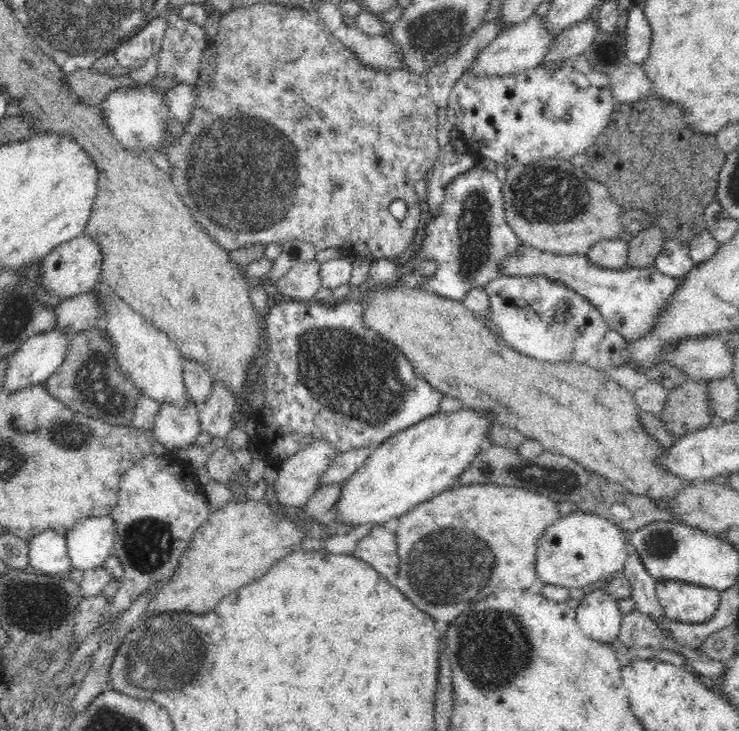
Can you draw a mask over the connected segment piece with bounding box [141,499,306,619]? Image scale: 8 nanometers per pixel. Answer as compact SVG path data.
M263 500L234 501L211 511L182 553L175 575L149 601L141 619L168 612L206 614L230 592L262 578L276 561L298 550L306 531L275 514Z

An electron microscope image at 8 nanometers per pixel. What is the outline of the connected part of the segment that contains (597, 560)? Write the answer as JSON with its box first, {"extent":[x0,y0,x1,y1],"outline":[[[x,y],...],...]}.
{"extent":[536,511,629,588],"outline":[[[586,511],[558,518],[540,535],[537,542],[536,574],[538,585],[581,588],[615,576],[629,557],[626,531],[619,525]]]}

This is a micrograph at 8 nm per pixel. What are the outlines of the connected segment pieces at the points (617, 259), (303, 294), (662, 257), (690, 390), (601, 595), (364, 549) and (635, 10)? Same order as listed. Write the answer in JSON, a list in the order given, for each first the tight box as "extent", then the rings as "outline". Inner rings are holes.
[{"extent":[587,239,628,270],"outline":[[[623,239],[604,240],[596,242],[587,258],[596,267],[608,270],[622,270],[628,268],[628,243]]]},{"extent":[277,260,322,302],"outline":[[[310,260],[308,262],[300,262],[294,266],[291,266],[291,270],[286,272],[277,283],[277,290],[287,300],[298,302],[311,302],[314,301],[314,295],[322,285],[322,278],[320,277],[320,262],[316,260]]]},{"extent":[654,239,696,279],"outline":[[[677,239],[665,241],[654,265],[661,274],[674,279],[686,277],[696,266],[691,258],[689,246],[689,242],[682,243]]]},{"extent":[660,379,712,438],"outline":[[[688,379],[681,386],[669,390],[660,417],[674,436],[679,438],[703,429],[712,420],[708,383]]]},{"extent":[576,589,622,643],"outline":[[[604,589],[585,593],[576,609],[576,623],[582,633],[596,641],[612,643],[619,636],[622,618],[618,599]]]},{"extent":[353,525,399,582],"outline":[[[381,525],[374,526],[370,532],[360,539],[353,555],[368,563],[384,578],[392,582],[396,578],[399,566],[397,540],[394,529],[386,529]]]},{"extent":[625,4,652,65],"outline":[[[631,4],[625,30],[625,55],[629,62],[641,65],[647,58],[652,45],[651,28],[642,4]]]}]

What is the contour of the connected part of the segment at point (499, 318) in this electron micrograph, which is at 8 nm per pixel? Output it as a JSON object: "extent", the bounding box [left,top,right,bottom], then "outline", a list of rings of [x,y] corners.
{"extent":[485,276,609,367],"outline":[[[500,276],[485,286],[490,300],[487,326],[510,348],[520,354],[552,363],[575,362],[580,365],[598,367],[597,350],[609,328],[596,307],[577,292],[556,281],[544,277]]]}

